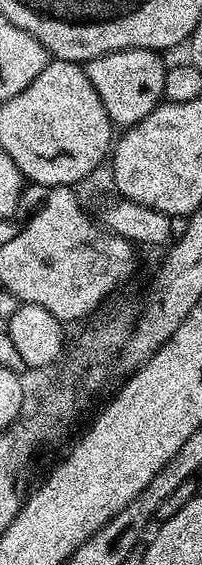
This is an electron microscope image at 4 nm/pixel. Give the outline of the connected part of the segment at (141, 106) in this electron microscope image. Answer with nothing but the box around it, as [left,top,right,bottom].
[83,49,166,128]

